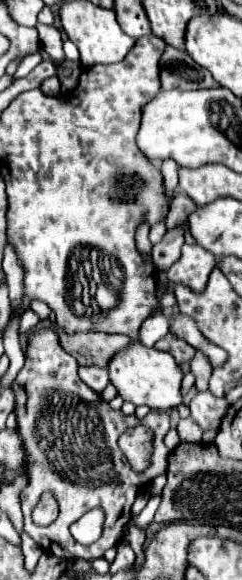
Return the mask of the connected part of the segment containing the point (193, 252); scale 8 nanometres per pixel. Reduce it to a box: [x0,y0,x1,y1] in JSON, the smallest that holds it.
[166,245,216,293]

